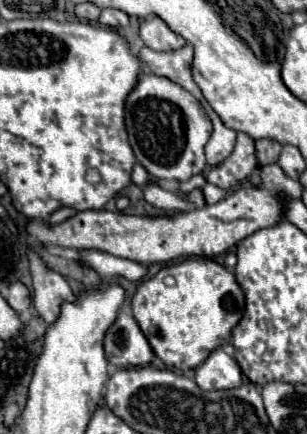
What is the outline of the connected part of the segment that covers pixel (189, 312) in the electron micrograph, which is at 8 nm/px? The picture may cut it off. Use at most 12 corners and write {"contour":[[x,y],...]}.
{"contour":[[186,259],[142,281],[132,311],[154,355],[186,371],[230,341],[244,291]]}

